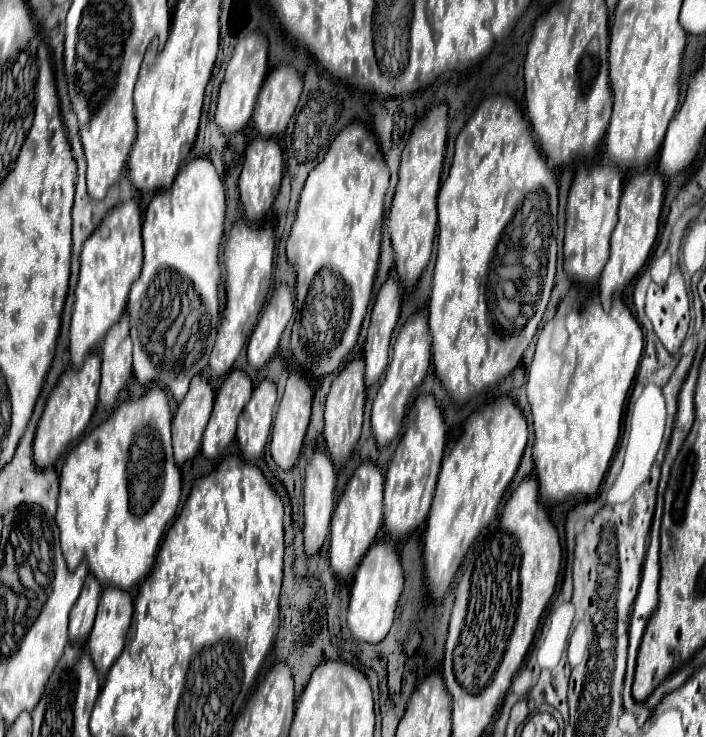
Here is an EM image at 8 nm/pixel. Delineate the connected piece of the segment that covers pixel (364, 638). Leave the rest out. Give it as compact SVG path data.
M378 540L372 544L368 554L364 556L360 568L354 574L352 590L350 590L350 608L348 608L348 628L356 642L370 642L378 644L386 638L392 620L394 610L400 598L404 586L404 574L398 560L398 554L386 540Z

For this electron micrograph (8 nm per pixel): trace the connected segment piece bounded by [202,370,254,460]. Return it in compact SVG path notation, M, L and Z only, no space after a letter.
M242 370L230 372L224 380L222 388L216 394L214 410L202 440L202 454L206 460L216 460L234 440L238 416L248 404L252 390L252 380Z

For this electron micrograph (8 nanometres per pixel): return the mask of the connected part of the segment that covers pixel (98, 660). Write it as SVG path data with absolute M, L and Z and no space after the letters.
M104 588L96 622L88 638L88 652L96 670L104 678L120 656L132 622L132 596L120 588Z

